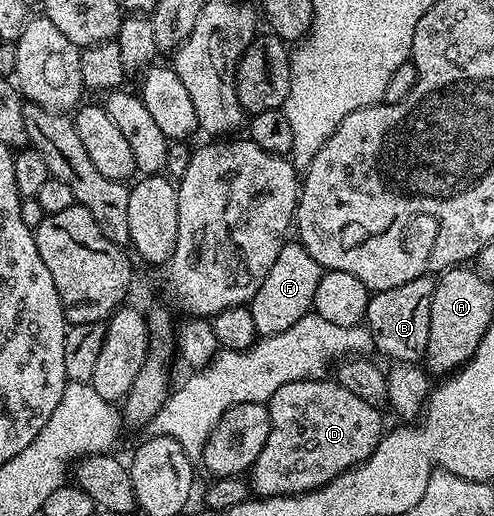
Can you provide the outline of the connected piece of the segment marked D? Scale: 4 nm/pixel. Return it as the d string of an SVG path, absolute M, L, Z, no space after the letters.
M312 379L309 381L290 381L285 387L277 387L270 401L266 402L269 411L269 439L261 447L261 455L251 464L249 484L256 498L260 497L296 497L298 493L308 493L321 488L337 475L352 469L369 455L383 438L385 426L378 408L365 399L357 399L353 391L345 391L334 379Z

